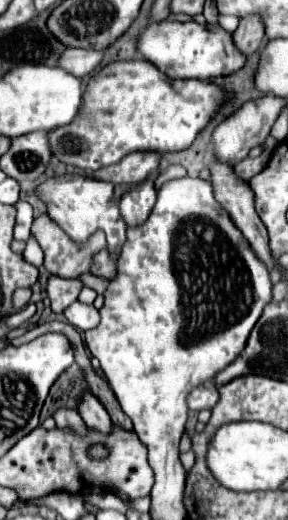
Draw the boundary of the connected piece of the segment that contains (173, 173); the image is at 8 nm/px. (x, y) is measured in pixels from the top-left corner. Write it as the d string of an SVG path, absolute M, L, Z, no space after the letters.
M170 166L168 170L160 172L160 176L156 178L154 186L156 186L156 190L160 190L160 186L162 186L164 182L168 182L168 180L176 180L176 178L184 178L184 176L186 176L186 170L184 170L182 166Z

